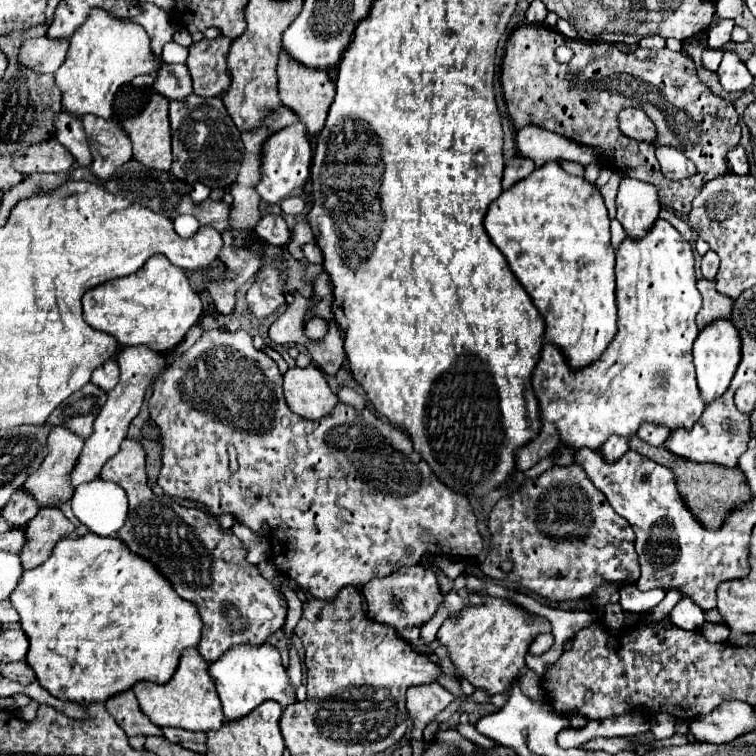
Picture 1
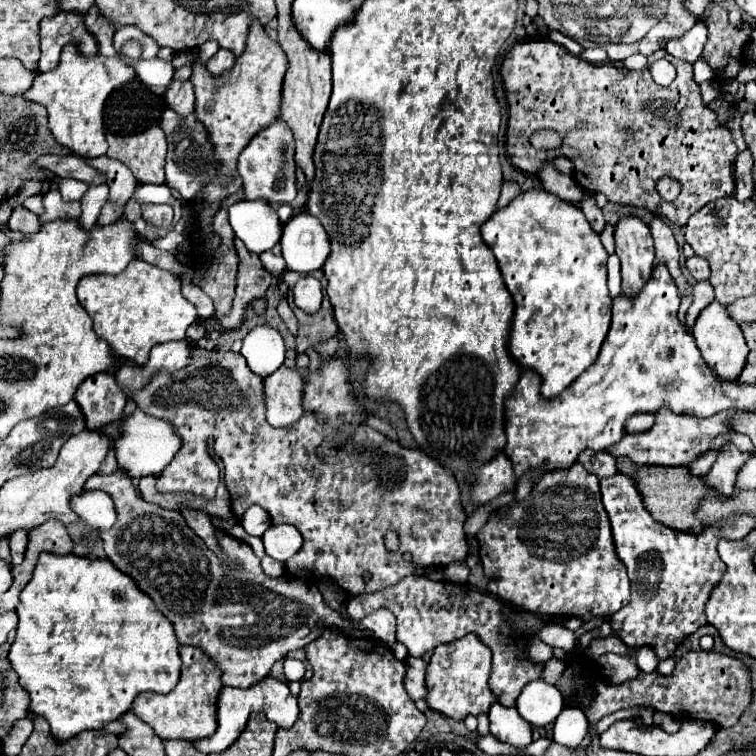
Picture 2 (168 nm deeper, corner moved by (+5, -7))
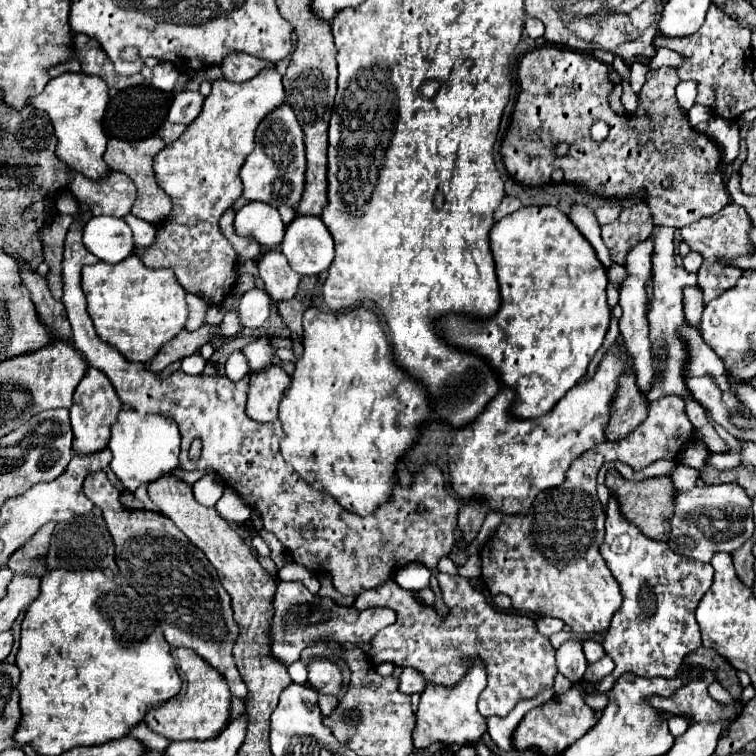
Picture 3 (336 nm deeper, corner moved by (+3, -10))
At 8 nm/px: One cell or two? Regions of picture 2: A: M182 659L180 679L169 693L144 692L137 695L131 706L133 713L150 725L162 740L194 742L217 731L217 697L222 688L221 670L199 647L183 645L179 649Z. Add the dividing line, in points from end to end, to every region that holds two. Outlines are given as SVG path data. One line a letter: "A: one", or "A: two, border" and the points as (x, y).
A: one

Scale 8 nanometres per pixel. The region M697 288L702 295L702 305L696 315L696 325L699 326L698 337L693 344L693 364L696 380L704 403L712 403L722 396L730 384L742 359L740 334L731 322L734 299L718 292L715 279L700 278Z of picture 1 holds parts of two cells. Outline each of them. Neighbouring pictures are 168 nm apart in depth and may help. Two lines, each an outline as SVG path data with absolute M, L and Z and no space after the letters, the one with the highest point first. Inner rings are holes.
M702 277L697 280L697 288L702 295L702 305L696 315L696 325L699 329L710 324L710 321L731 319L734 299L718 292L715 279L708 280Z
M731 319L710 321L699 329L693 344L693 364L696 380L704 403L712 403L722 396L730 384L742 359L740 334Z

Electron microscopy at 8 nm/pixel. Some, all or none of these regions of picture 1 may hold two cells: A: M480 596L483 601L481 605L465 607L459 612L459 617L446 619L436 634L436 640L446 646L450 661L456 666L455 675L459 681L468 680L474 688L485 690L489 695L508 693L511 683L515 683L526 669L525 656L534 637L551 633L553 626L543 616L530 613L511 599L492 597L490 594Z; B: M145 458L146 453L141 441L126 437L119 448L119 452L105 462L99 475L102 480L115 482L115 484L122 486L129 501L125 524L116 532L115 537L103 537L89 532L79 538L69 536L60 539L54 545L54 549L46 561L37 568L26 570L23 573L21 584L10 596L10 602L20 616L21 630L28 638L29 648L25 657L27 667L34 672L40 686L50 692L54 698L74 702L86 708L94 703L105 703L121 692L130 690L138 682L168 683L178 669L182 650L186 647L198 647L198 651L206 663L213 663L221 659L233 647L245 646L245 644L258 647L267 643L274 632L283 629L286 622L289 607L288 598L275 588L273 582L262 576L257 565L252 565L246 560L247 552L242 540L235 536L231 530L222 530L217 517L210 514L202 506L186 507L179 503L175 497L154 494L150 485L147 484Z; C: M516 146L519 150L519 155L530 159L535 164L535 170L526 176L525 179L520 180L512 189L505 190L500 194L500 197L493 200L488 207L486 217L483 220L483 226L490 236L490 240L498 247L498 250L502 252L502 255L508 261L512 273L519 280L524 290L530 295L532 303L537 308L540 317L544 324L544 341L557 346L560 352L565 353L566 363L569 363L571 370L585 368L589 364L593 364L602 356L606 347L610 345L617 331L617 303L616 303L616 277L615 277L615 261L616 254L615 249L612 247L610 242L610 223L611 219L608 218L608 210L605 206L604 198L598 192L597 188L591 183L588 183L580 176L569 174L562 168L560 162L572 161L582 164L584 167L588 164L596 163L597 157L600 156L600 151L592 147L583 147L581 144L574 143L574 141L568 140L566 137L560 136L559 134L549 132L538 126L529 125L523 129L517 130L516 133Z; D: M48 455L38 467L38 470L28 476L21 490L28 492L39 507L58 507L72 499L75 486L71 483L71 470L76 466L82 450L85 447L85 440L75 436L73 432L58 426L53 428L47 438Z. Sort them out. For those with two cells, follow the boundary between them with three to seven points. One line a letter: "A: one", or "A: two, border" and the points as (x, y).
A: one
B: two, border (114, 537), (136, 556), (149, 562), (179, 597), (197, 609), (201, 619), (197, 646)
C: two, border (559, 163), (549, 161), (542, 167), (535, 168)
D: one

